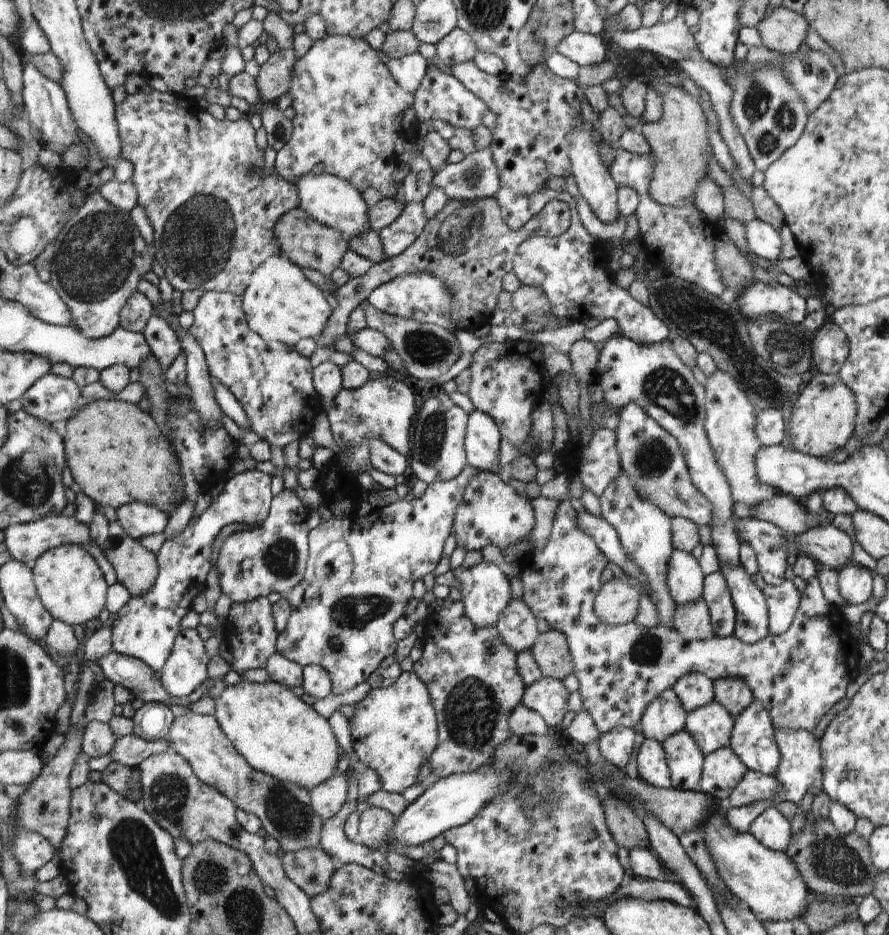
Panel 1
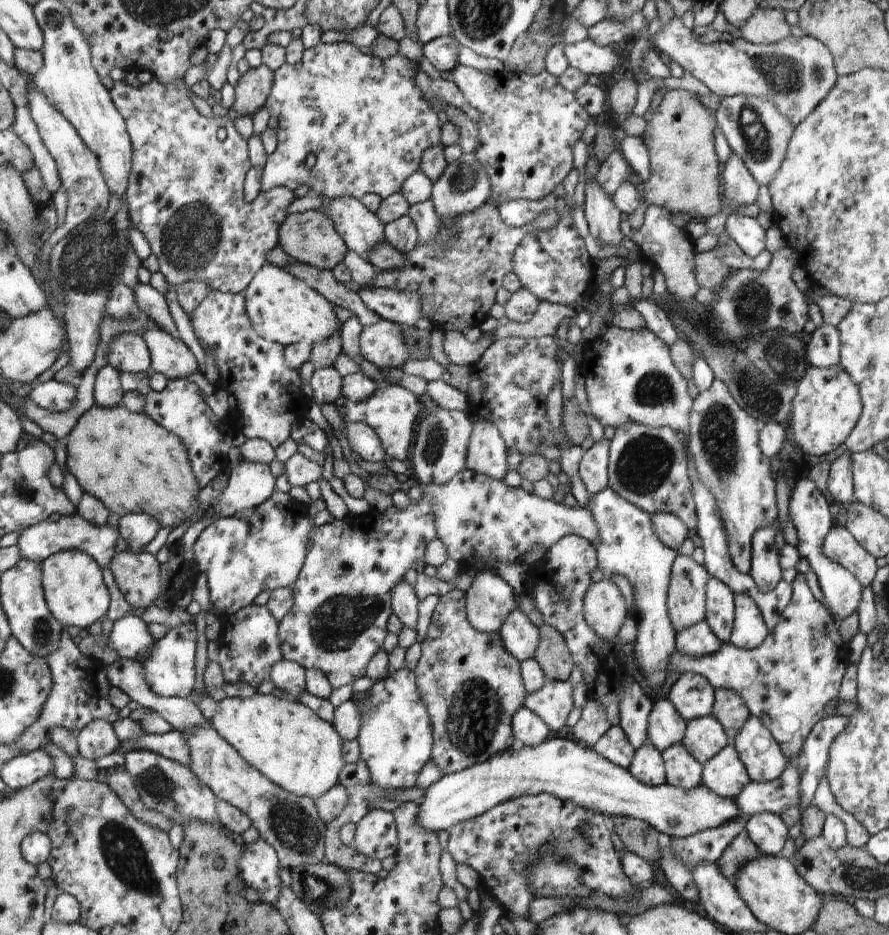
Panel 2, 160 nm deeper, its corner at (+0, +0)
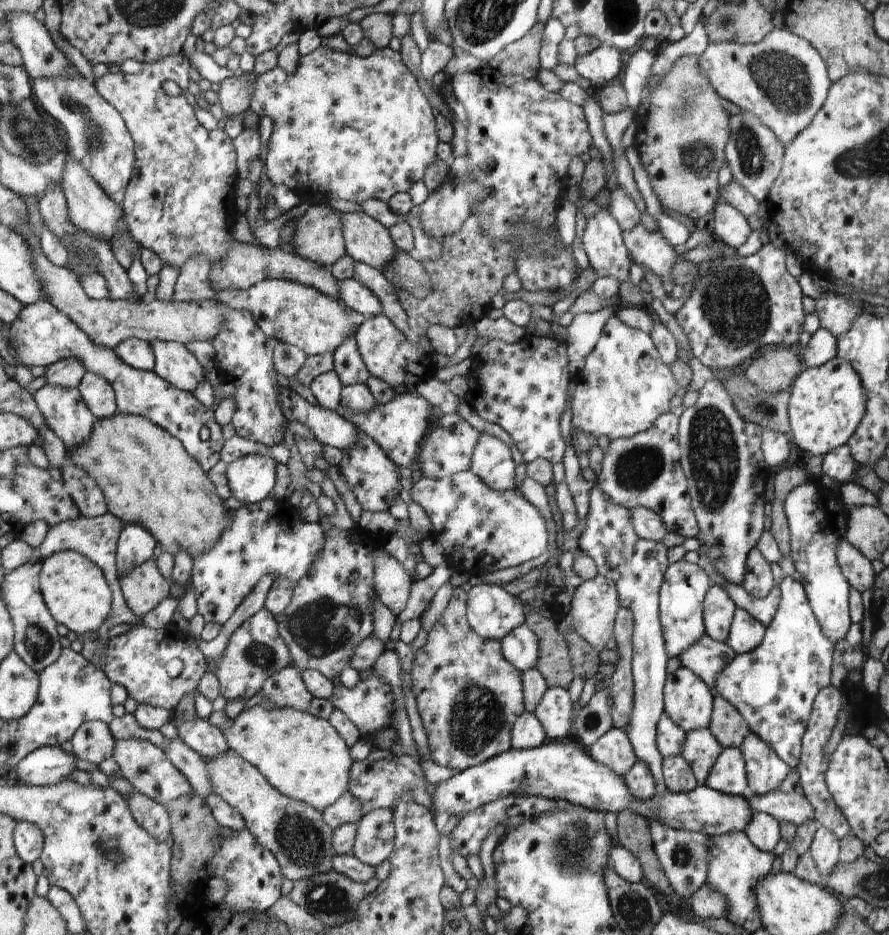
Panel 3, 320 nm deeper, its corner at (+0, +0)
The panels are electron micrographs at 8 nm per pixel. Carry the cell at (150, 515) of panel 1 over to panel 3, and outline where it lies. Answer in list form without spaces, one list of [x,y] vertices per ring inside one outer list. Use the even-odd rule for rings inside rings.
[[[124,526],[118,542],[118,558],[115,560],[117,574],[123,577],[134,567],[152,559],[154,548],[156,541],[144,527]]]

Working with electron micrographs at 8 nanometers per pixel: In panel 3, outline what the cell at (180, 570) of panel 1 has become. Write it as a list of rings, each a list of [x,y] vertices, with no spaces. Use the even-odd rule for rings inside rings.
[[[266,453],[241,456],[227,464],[226,478],[231,496],[246,505],[266,500],[278,480],[277,464]]]

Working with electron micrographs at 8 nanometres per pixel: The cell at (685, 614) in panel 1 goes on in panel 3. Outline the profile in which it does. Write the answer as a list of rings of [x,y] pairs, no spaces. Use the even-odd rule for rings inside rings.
[[[707,634],[696,645],[692,645],[679,657],[681,666],[695,671],[709,687],[717,692],[717,679],[724,668],[735,660],[737,653],[728,643],[716,641]]]

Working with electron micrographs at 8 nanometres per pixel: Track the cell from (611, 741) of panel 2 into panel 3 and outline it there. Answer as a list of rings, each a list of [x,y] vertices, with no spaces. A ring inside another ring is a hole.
[[[614,726],[588,747],[588,754],[621,777],[626,776],[638,762],[626,730]]]

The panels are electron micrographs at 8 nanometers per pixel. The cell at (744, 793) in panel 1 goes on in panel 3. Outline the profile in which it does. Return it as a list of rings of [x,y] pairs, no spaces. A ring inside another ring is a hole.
[[[797,767],[791,768],[778,789],[765,795],[747,792],[745,798],[752,813],[771,814],[779,821],[790,820],[794,825],[804,825],[815,820],[814,807],[803,791]]]

